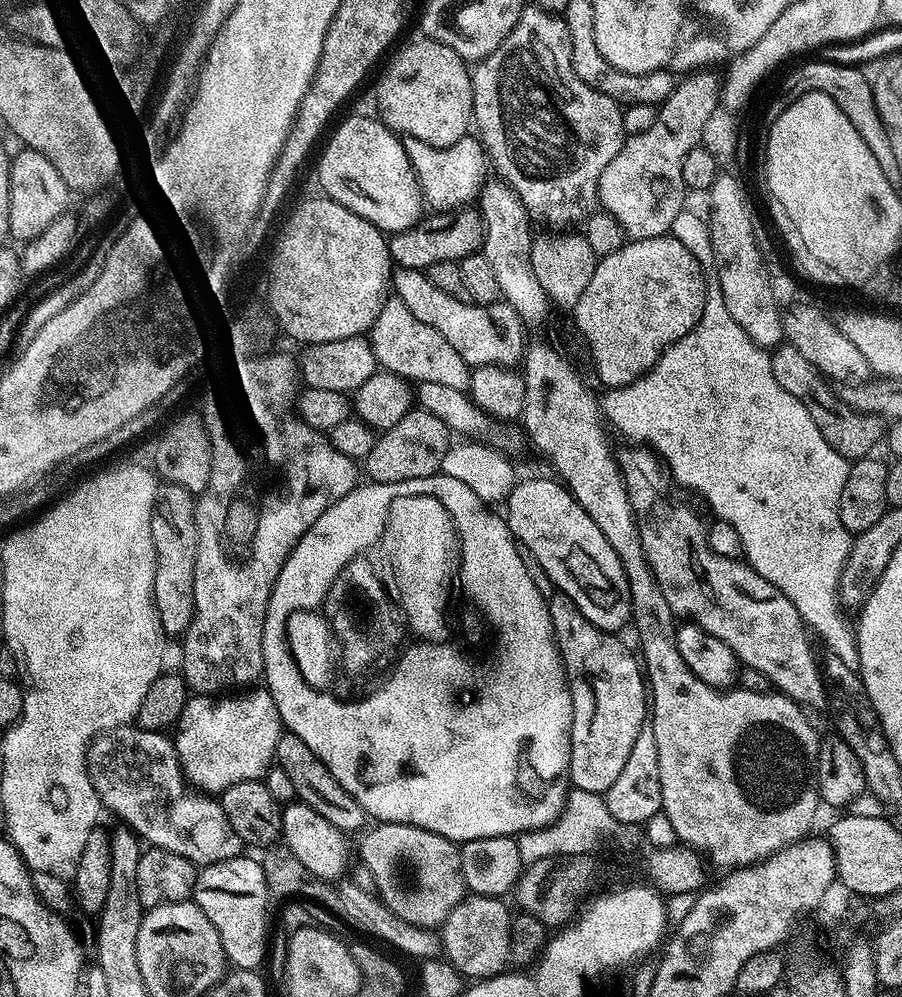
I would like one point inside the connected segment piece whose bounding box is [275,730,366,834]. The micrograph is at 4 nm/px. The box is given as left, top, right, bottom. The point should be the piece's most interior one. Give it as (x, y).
(314, 785)

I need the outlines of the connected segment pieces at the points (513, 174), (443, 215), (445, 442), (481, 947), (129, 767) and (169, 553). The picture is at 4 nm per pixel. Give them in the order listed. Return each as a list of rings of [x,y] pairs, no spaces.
[[[525,7],[524,12],[514,26],[514,30],[510,30],[510,34],[498,46],[498,50],[491,52],[485,60],[479,61],[471,69],[471,73],[472,118],[475,131],[478,133],[478,139],[484,146],[494,172],[500,175],[497,177],[507,184],[509,188],[513,188],[516,196],[522,202],[522,206],[528,211],[529,221],[535,222],[537,225],[539,225],[538,223],[553,224],[551,226],[553,229],[564,230],[569,227],[567,224],[577,223],[576,225],[579,225],[587,220],[598,200],[602,170],[606,170],[606,166],[610,166],[610,162],[614,162],[614,154],[618,154],[618,150],[622,150],[624,145],[626,139],[624,127],[622,126],[624,114],[621,105],[616,104],[614,98],[606,98],[606,94],[586,86],[586,82],[582,82],[582,78],[578,78],[578,74],[574,74],[574,62],[570,58],[570,30],[566,30],[563,15],[553,14],[546,11],[545,8]]]
[[[440,210],[432,215],[436,216],[425,215],[415,228],[397,232],[388,240],[388,253],[399,267],[426,270],[434,262],[461,262],[467,256],[479,253],[483,249],[484,217],[479,211]]]
[[[416,406],[394,427],[383,429],[379,433],[376,445],[362,460],[362,468],[367,479],[374,484],[397,484],[414,478],[435,476],[440,472],[442,458],[446,458],[449,447],[448,427],[425,408]]]
[[[465,895],[442,925],[442,952],[465,978],[487,978],[501,975],[509,967],[513,917],[503,899],[495,896]]]
[[[131,724],[93,739],[85,760],[101,807],[118,816],[121,823],[151,847],[181,854],[194,865],[204,867],[241,855],[244,843],[234,833],[219,801],[208,796],[191,798],[184,792],[186,782],[175,741],[166,737],[165,733],[146,731]]]
[[[161,483],[156,490],[150,518],[150,538],[154,542],[154,606],[165,637],[183,637],[194,618],[194,562],[196,561],[196,505],[193,493],[182,486]]]

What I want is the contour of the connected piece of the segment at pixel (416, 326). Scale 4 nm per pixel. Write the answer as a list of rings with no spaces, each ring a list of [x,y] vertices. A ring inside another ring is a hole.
[[[389,298],[385,300],[378,318],[370,329],[370,343],[376,354],[376,363],[383,371],[393,372],[404,380],[415,382],[439,382],[441,386],[451,386],[453,390],[468,392],[472,387],[470,365],[426,322],[418,322],[410,310],[406,310],[406,302]]]

